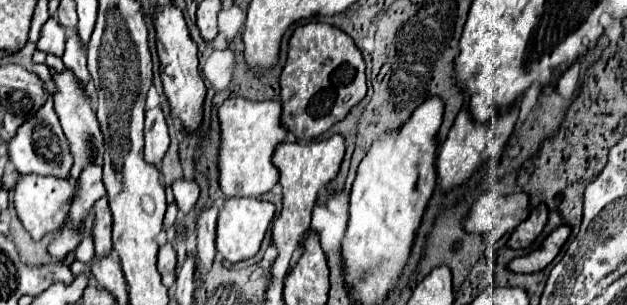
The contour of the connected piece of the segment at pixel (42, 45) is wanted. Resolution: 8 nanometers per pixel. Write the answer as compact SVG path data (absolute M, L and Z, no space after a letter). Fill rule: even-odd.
M49 18L43 24L37 48L47 52L47 54L53 52L57 56L63 56L63 50L65 50L65 28L55 18Z

